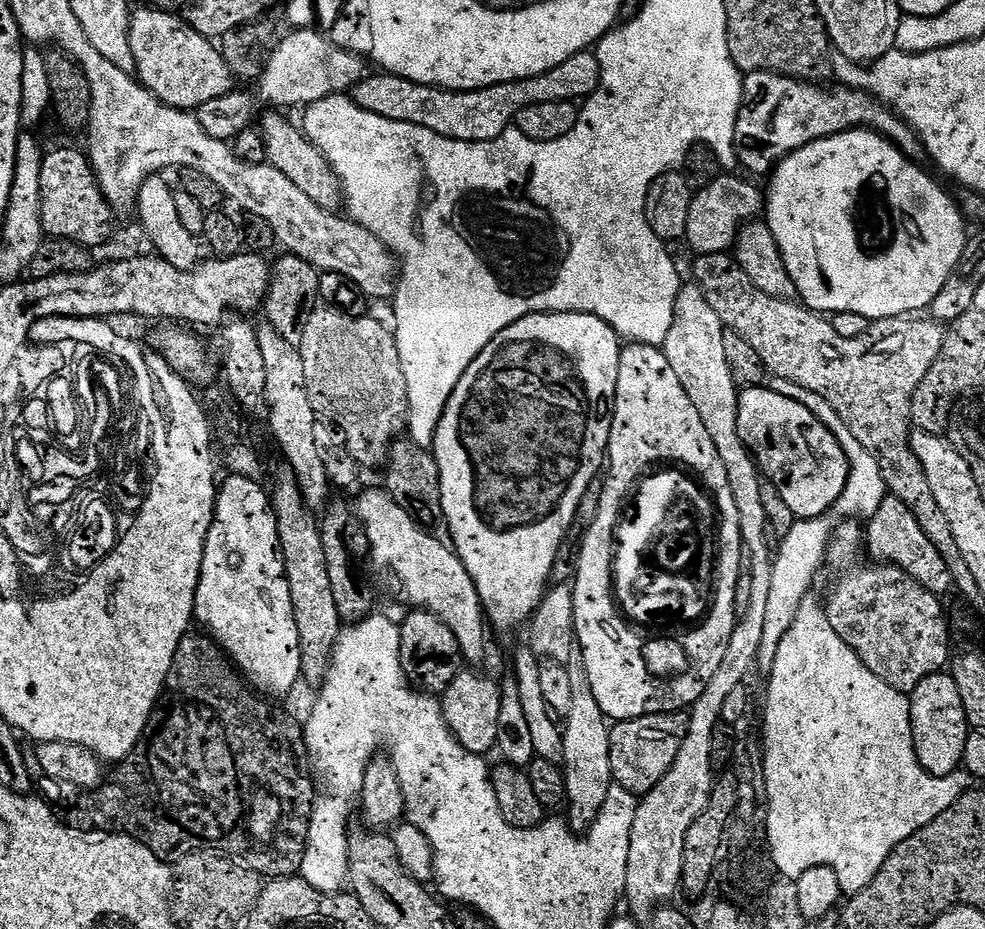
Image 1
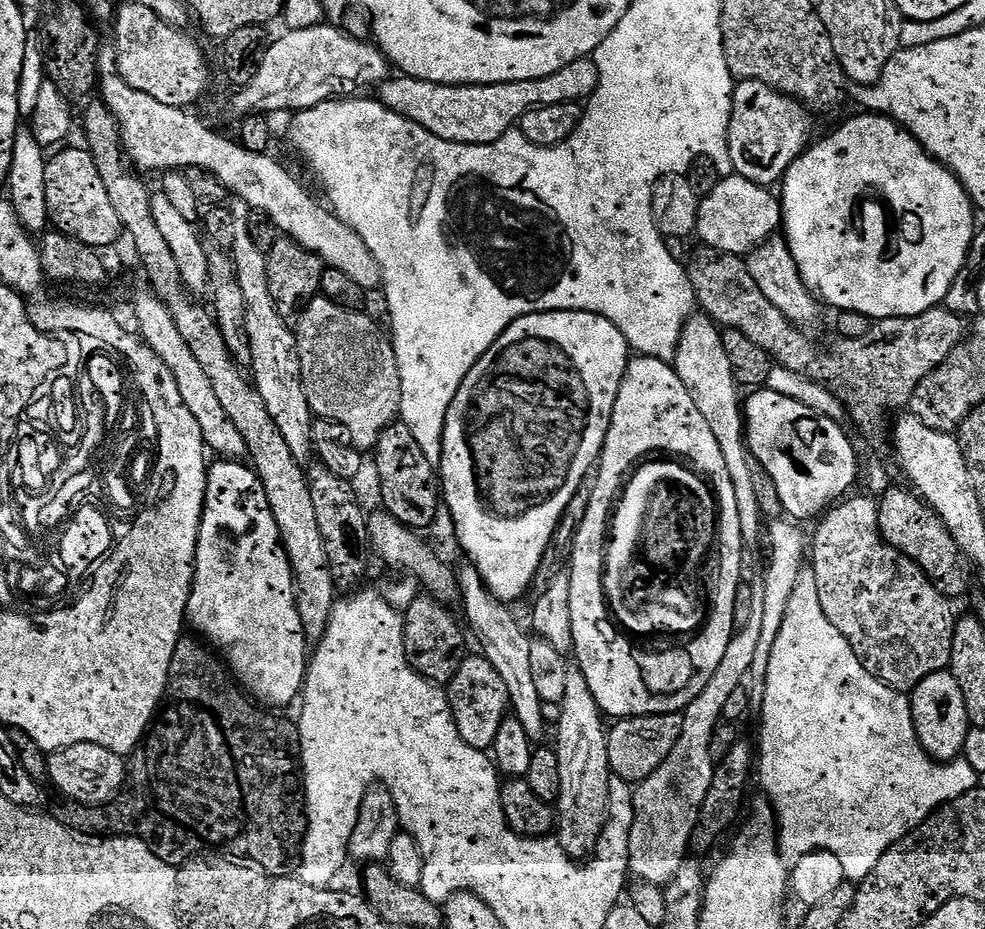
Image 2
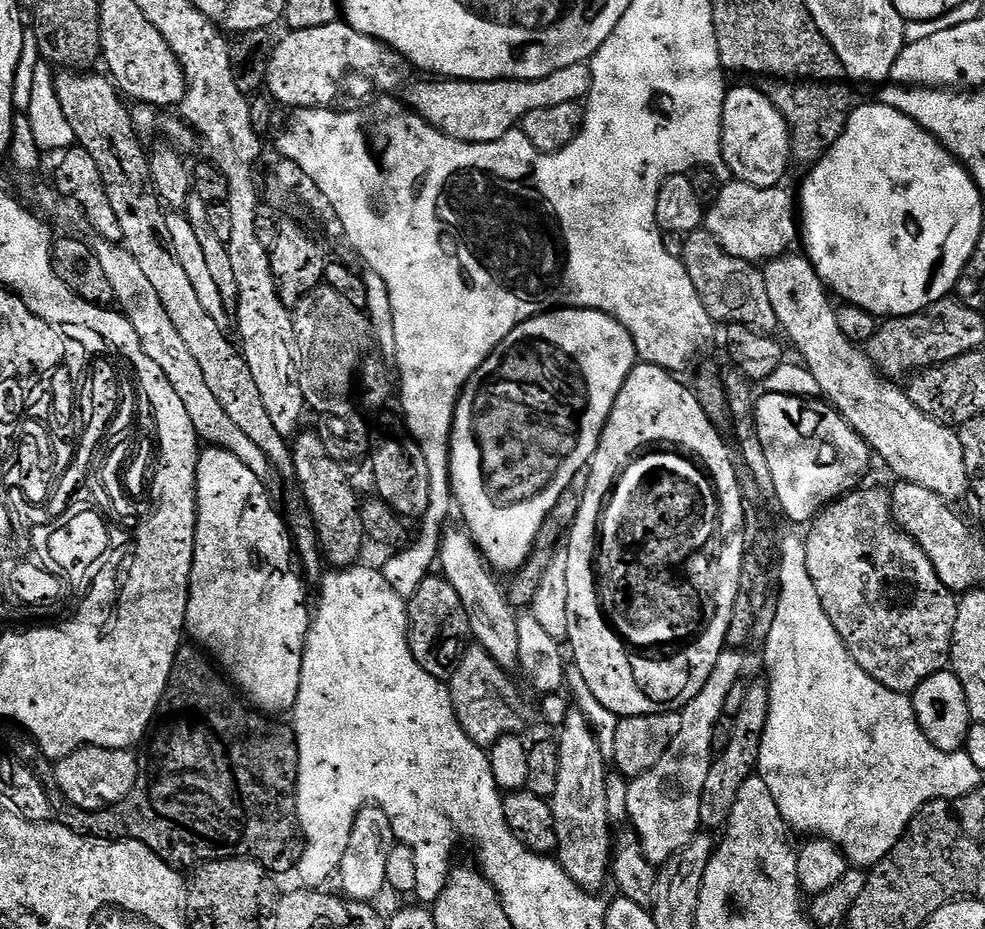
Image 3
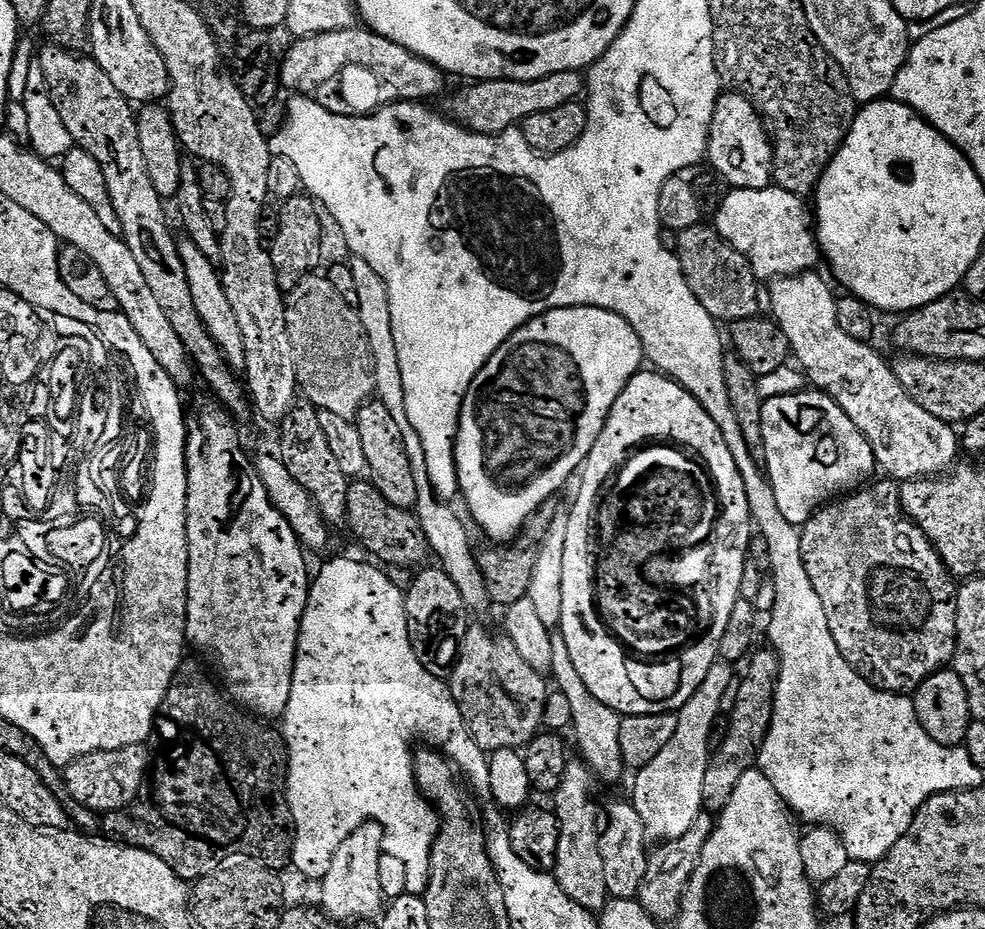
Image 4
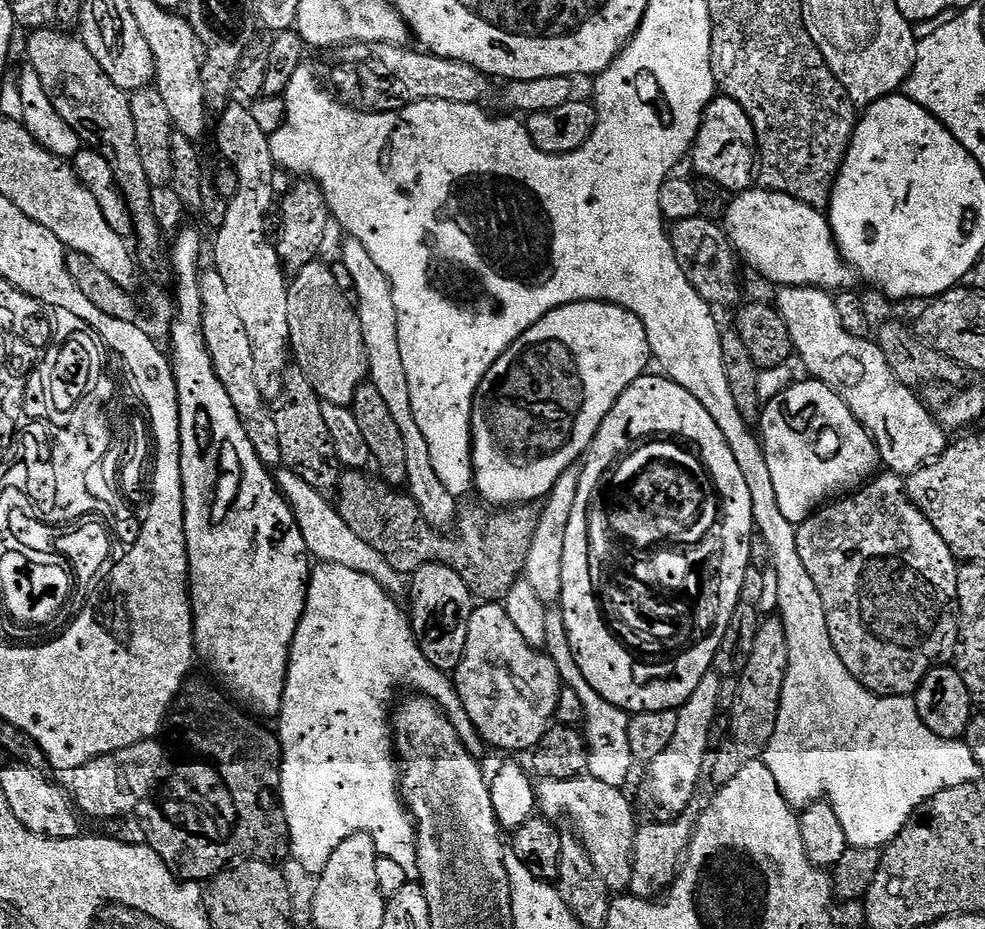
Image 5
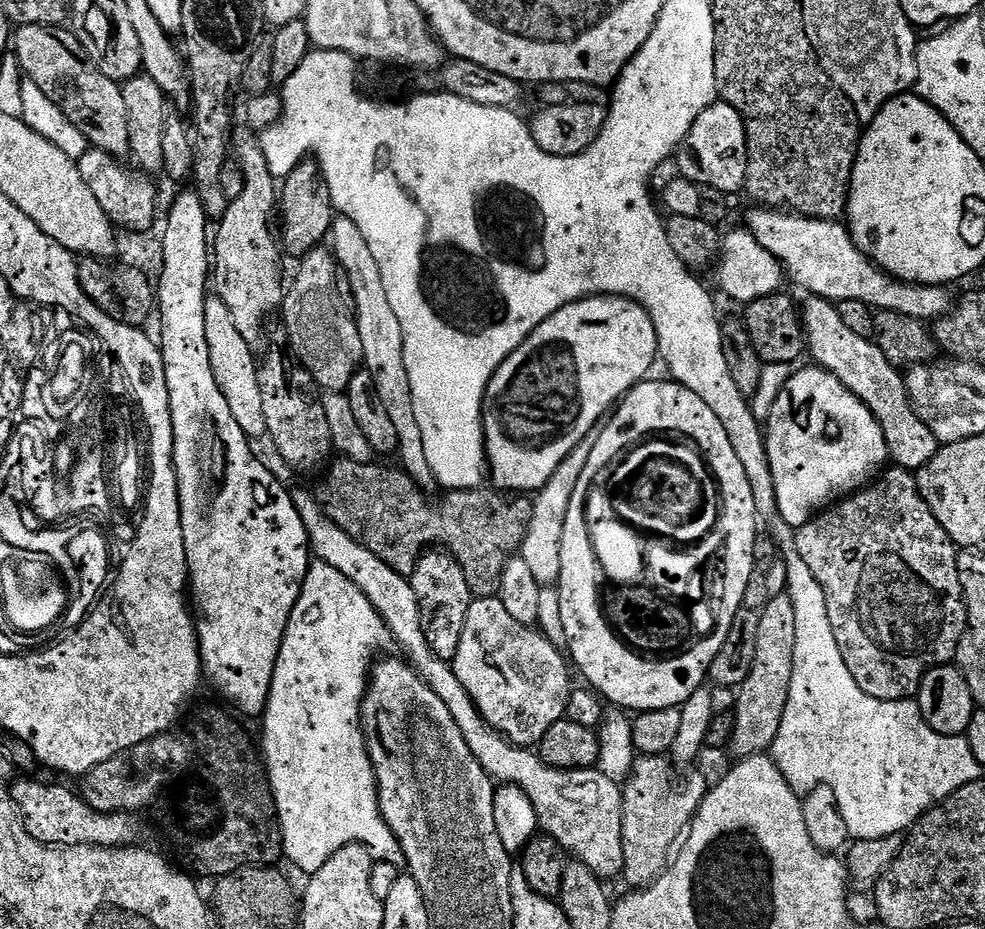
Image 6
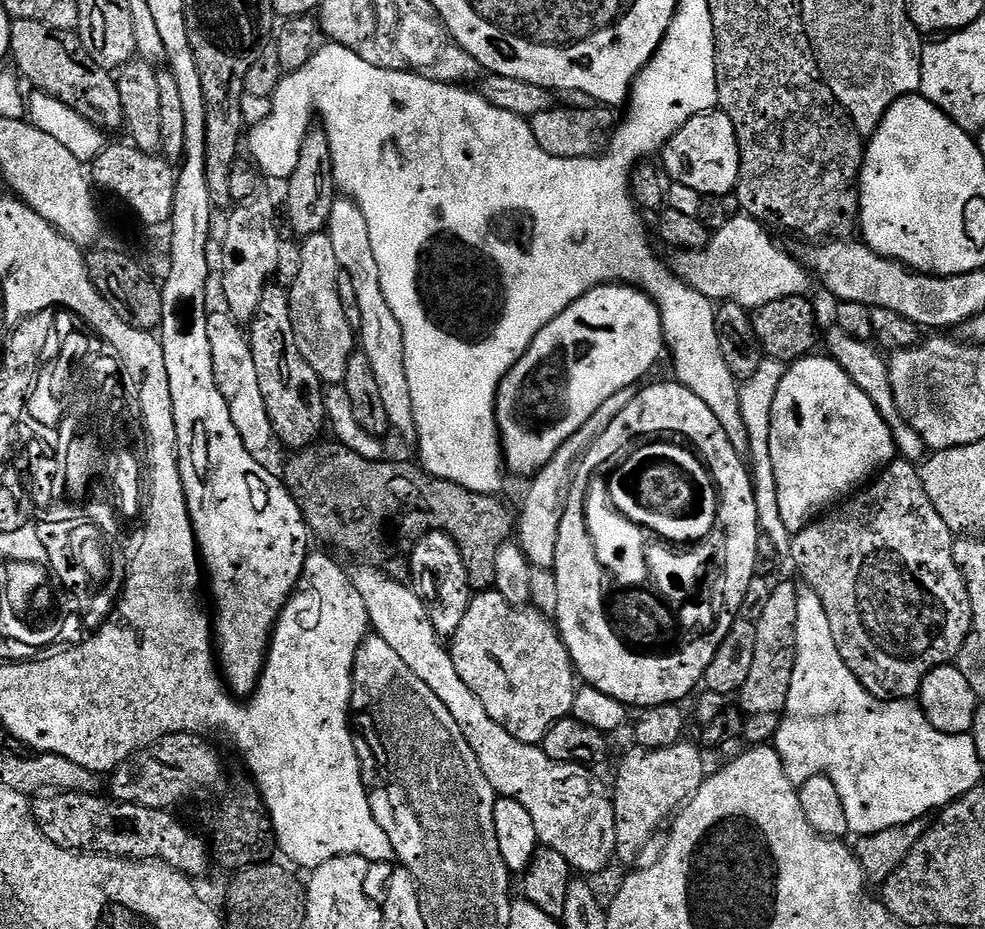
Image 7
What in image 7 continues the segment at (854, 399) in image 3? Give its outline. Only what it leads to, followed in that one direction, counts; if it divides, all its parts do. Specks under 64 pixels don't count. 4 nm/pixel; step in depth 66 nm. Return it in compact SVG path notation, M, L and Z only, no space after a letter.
M835 326L829 328L827 355L836 360L838 366L842 366L842 370L846 370L846 374L850 374L853 382L860 387L862 394L866 394L866 398L870 398L870 402L874 402L874 406L880 412L880 417L891 426L892 440L896 444L897 453L909 462L923 461L926 456L924 439L908 424L901 422L900 412L896 408L894 394L890 386L890 374L885 357L880 357L881 353L871 343L850 338L850 334L846 334Z

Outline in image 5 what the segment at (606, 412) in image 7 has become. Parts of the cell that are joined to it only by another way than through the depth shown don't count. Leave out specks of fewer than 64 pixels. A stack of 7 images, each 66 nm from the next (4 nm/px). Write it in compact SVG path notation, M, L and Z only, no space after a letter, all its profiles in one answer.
M573 466L558 478L558 482L548 491L542 507L544 513L538 518L538 530L534 530L534 542L530 554L526 554L523 579L530 582L534 594L549 606L555 605L562 594L562 550L566 550L566 526L570 526L570 510L574 510L574 498L578 498L578 482L581 469Z

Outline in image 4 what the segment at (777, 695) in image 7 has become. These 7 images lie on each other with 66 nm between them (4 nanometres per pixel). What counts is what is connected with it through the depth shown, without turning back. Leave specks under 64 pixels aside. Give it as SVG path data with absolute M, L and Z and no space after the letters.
M757 647L743 665L744 676L739 677L738 699L734 702L734 710L727 713L726 742L714 749L708 762L706 779L702 785L702 798L705 809L709 813L712 811L712 814L720 813L726 802L730 802L730 794L734 794L738 778L742 778L744 772L753 771L757 767L766 734L772 725L780 659L771 647L763 647Z

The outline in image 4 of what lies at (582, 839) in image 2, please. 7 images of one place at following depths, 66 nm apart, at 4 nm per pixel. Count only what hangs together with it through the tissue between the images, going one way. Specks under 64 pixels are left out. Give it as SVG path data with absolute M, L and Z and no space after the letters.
M580 758L571 759L563 774L562 782L553 793L552 810L559 823L557 860L553 876L570 899L584 909L603 911L610 899L606 886L606 868L602 859L602 816L598 814L592 796L596 779L591 769Z

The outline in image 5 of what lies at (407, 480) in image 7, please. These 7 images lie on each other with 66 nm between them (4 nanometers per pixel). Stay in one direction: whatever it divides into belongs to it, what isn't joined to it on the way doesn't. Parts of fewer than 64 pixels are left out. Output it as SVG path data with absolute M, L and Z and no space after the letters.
M364 470L345 471L340 478L340 487L334 493L334 503L346 526L350 526L362 542L374 546L394 571L411 574L423 564L447 561L464 579L473 597L484 602L503 601L512 585L523 577L526 554L530 554L534 530L538 530L538 518L542 518L544 513L539 503L517 504L503 510L493 510L488 506L461 507L454 521L452 541L448 544L444 537L447 535L433 530L420 516L414 498L407 491L391 488L379 475L368 474Z

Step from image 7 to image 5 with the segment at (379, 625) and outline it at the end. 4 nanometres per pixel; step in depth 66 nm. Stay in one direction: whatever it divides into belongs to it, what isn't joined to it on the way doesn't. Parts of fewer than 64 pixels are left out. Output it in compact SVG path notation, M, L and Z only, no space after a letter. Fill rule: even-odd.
M280 466L277 469L274 472L276 487L284 495L284 501L292 507L292 513L298 522L298 530L302 530L302 538L306 538L309 557L326 564L350 566L377 580L389 594L397 594L396 592L402 591L403 588L405 591L405 577L394 571L390 562L386 562L386 558L382 558L382 554L378 554L374 546L362 542L362 538L358 538L358 534L354 534L354 530L346 526L342 514L325 493L314 490L314 486L310 486L303 478L298 478L298 474L294 474L288 468ZM587 774L574 779L554 780L541 777L536 787L539 811L547 819L556 822L559 816L569 816L576 827L575 835L589 852L599 877L612 894L624 894L632 887L634 874L634 846L638 819L625 793L618 787L609 786Z

